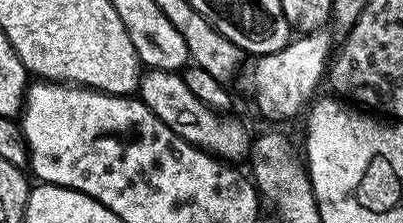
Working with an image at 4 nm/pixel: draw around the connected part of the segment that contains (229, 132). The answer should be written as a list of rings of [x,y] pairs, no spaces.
[[[152,68],[142,73],[142,81],[138,84],[137,95],[143,104],[160,118],[175,134],[184,138],[189,144],[195,144],[212,156],[227,162],[245,161],[252,143],[251,133],[246,133],[246,128],[238,120],[233,120],[233,115],[219,115],[213,108],[204,106],[200,98],[188,90],[178,72],[165,72],[159,68]]]

